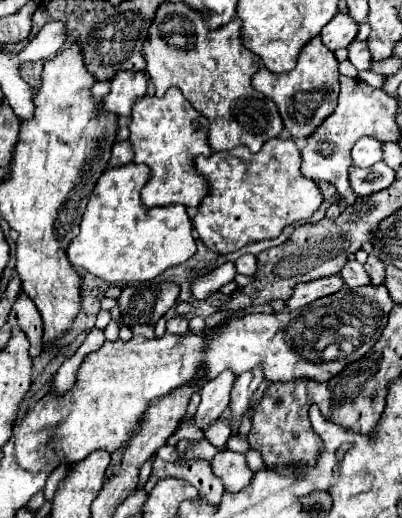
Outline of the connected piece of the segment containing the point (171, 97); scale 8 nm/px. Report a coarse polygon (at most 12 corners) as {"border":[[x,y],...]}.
{"border":[[178,88],[134,102],[146,206],[198,206],[210,122]]}

